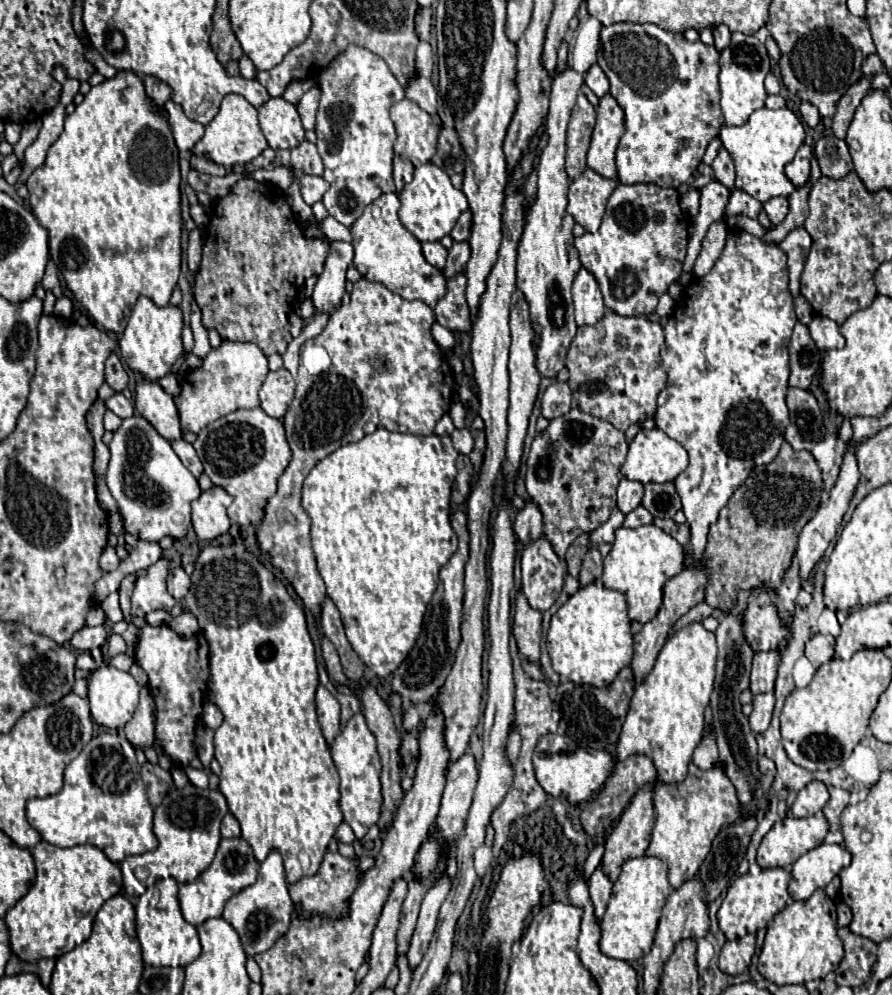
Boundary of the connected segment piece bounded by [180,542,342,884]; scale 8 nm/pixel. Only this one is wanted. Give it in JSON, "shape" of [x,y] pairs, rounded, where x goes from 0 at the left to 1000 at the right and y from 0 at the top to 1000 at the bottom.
{"shape":[[[271,545],[226,551],[213,583],[215,591],[211,599],[202,603],[202,609],[206,615],[220,619],[233,651],[238,651],[233,702],[251,718],[249,730],[240,736],[242,764],[249,770],[244,794],[269,826],[271,842],[283,850],[289,866],[294,866],[305,852],[312,852],[325,888],[339,880],[352,880],[383,820],[379,810],[381,782],[377,780],[377,770],[354,722],[354,655],[341,613],[323,597],[318,585]]]}

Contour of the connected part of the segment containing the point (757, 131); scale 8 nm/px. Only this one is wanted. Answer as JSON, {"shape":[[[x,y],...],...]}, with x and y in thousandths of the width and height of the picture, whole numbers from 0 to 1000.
{"shape":[[[852,109],[841,115],[839,123],[832,127],[809,127],[807,141],[812,149],[821,155],[825,165],[825,189],[839,193],[852,203],[868,197],[886,197],[890,185],[879,177],[879,167],[890,159],[892,151],[901,143],[901,127],[895,117],[883,109],[861,111]]]}

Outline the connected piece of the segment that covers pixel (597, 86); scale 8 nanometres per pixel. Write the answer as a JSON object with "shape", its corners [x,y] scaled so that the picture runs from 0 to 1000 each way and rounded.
{"shape":[[[664,64],[664,68],[657,72],[657,76],[655,76],[655,82],[657,82],[657,86],[670,96],[670,98],[675,98],[677,94],[682,94],[682,78],[679,78],[679,74],[675,72],[675,68],[670,66],[670,64]]]}

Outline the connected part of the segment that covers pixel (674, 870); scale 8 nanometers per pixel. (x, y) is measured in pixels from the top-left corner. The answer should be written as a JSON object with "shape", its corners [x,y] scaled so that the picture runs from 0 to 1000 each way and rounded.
{"shape":[[[771,768],[771,780],[762,788],[740,788],[733,796],[735,828],[731,834],[731,846],[724,860],[735,860],[749,870],[749,886],[753,892],[776,884],[796,856],[796,848],[809,830],[821,828],[830,822],[830,806],[823,788],[816,784],[807,768],[796,774],[785,774]]]}

